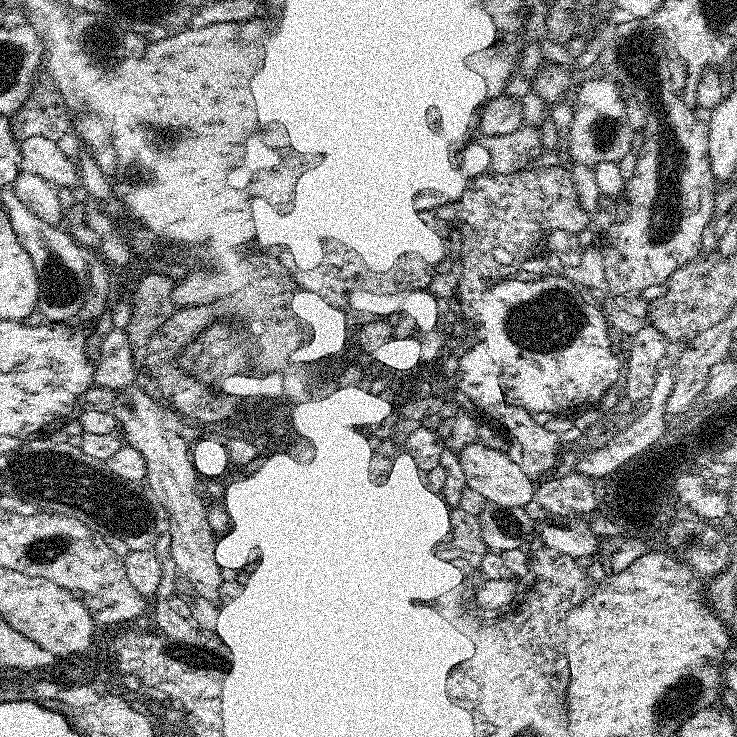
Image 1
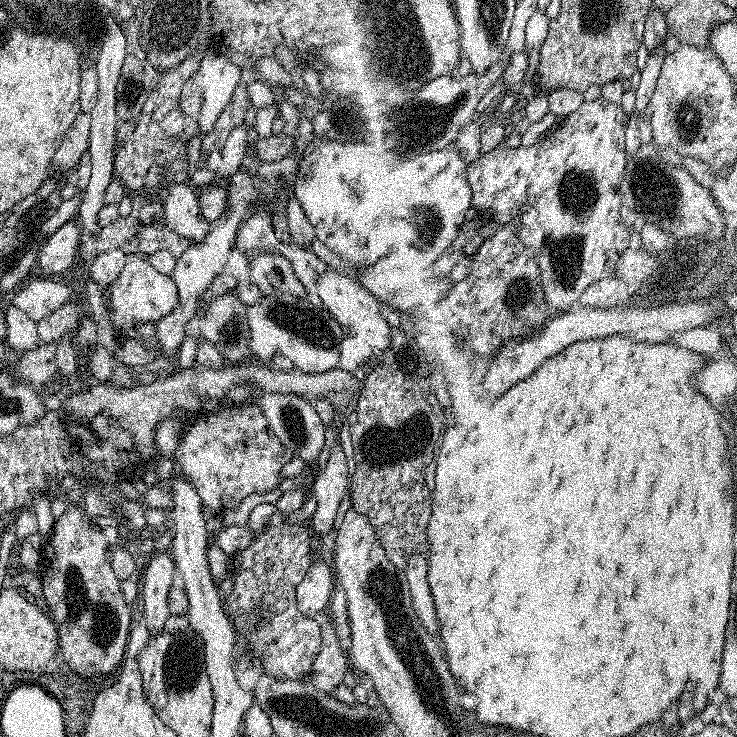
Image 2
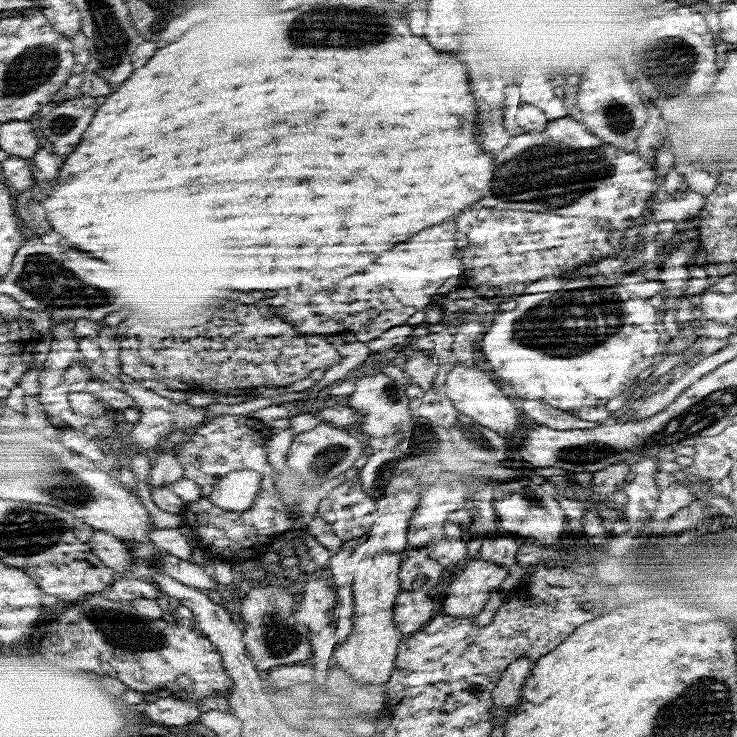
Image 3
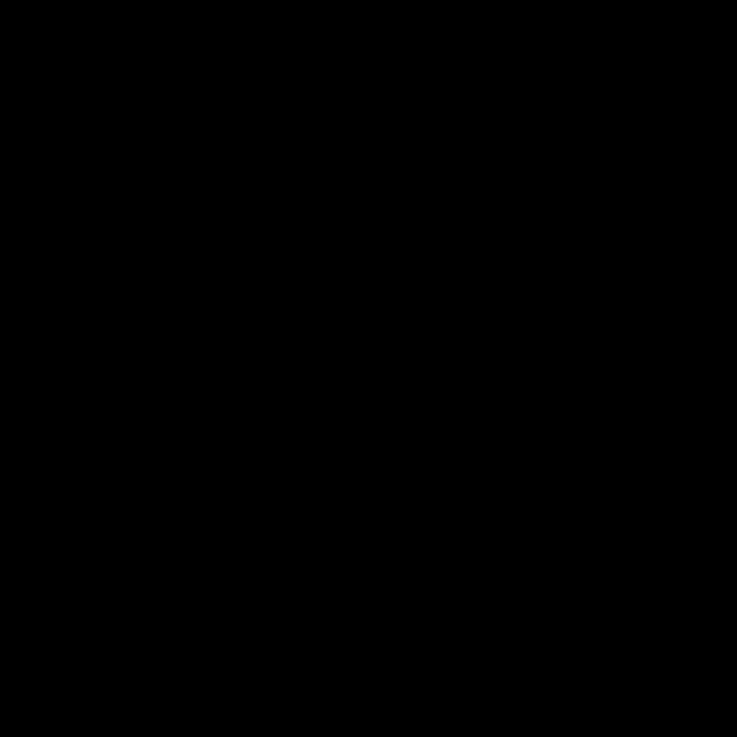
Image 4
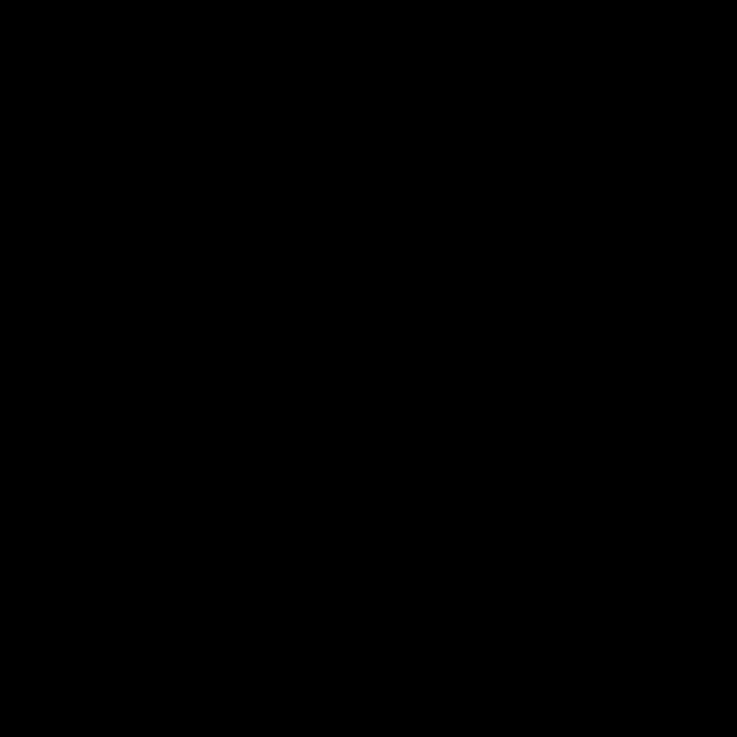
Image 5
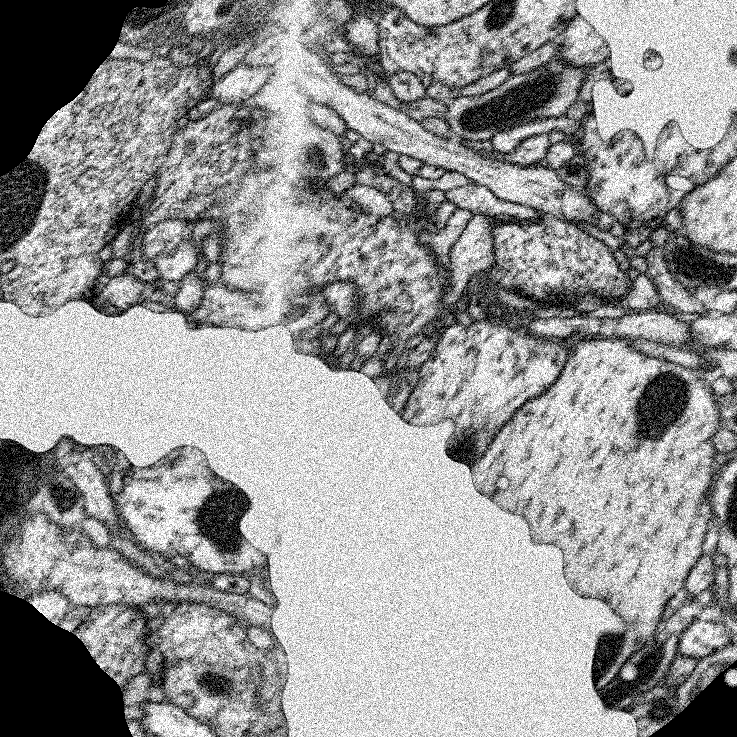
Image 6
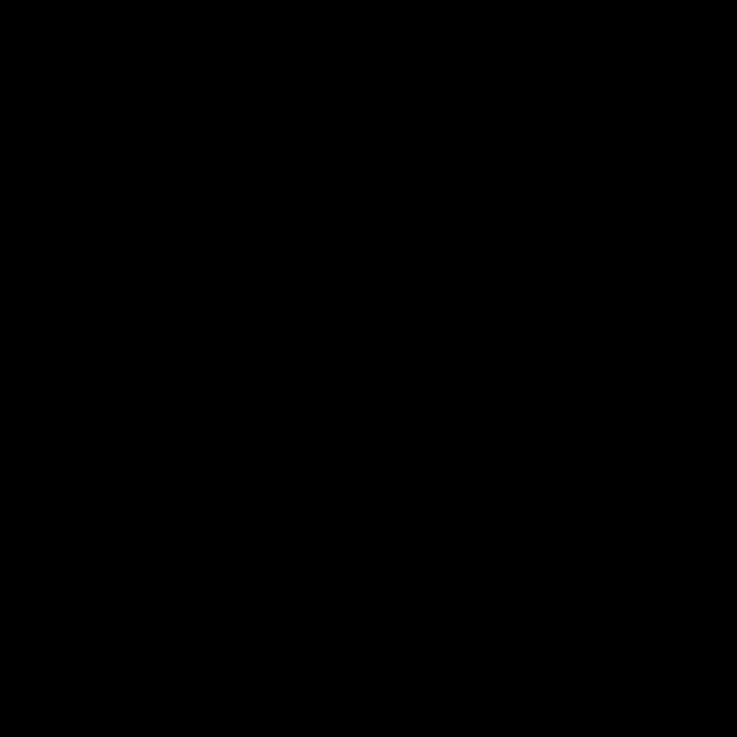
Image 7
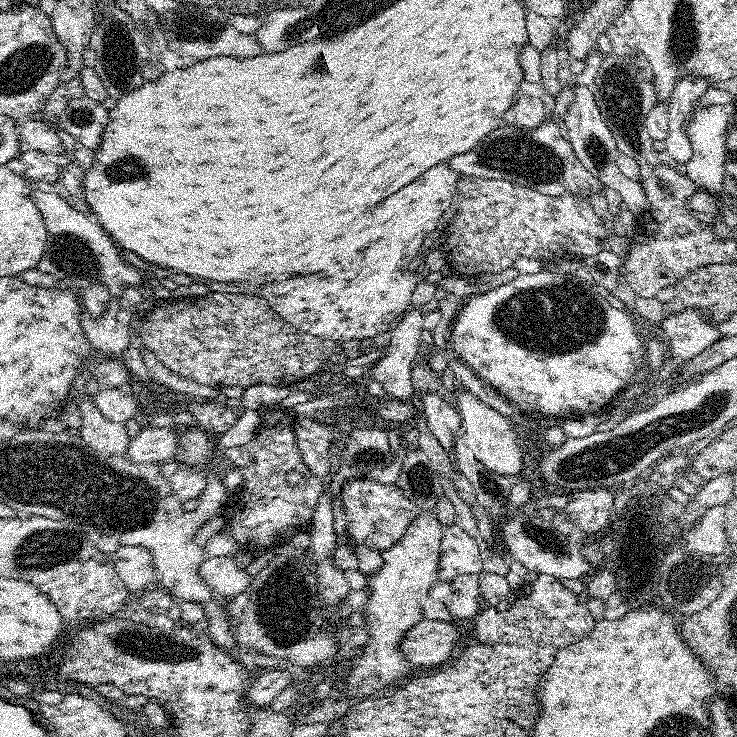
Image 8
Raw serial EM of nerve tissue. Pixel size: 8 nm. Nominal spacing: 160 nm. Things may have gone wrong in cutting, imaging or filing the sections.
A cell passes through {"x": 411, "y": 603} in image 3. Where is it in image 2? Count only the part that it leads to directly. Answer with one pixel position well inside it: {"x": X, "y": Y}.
{"x": 39, "y": 296}

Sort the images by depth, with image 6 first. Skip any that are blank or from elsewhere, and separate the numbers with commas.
6, 1, 8, 3, 2

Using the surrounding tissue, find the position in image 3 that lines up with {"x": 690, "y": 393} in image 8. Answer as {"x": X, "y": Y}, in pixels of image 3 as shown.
{"x": 702, "y": 391}

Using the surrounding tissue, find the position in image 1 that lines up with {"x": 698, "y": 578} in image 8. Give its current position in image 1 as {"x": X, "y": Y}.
{"x": 697, "y": 539}

